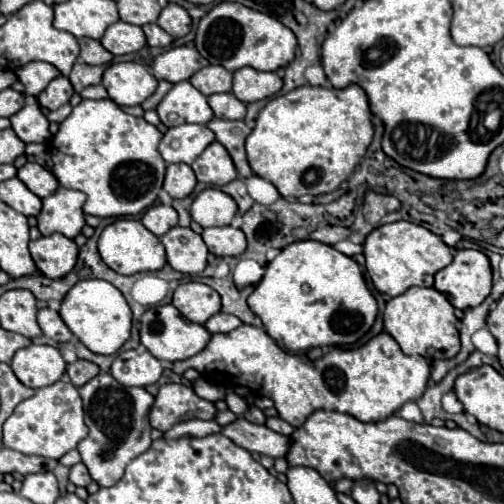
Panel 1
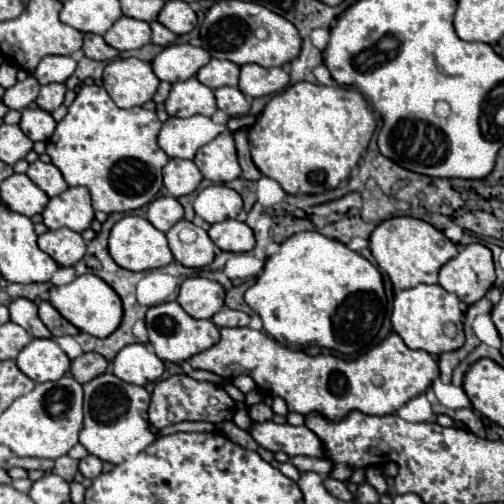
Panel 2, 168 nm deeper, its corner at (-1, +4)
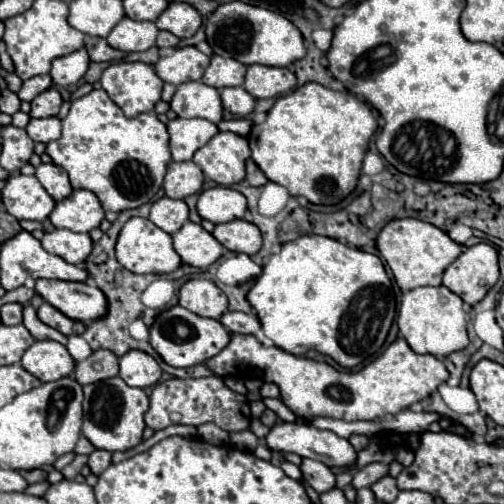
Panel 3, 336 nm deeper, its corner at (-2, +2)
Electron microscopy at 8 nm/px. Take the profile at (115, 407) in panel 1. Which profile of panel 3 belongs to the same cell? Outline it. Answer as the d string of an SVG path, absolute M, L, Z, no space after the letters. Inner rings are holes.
M110 377L92 385L84 385L84 425L82 435L96 447L104 451L128 451L142 443L144 415L148 411L148 395L126 385L120 377Z

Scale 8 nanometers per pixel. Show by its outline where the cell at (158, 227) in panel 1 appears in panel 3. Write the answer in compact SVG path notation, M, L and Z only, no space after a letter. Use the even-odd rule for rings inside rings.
M162 197L152 205L148 219L162 231L174 235L188 221L188 205L180 199Z

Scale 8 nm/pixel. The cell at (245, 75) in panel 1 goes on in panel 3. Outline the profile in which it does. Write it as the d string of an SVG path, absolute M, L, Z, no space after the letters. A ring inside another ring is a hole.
M250 65L246 71L244 89L256 99L277 98L296 87L296 75L286 67Z

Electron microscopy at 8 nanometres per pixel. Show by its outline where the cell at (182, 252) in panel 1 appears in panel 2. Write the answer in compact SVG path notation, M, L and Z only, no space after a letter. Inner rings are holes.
M181 219L167 231L167 239L175 261L185 267L205 267L215 257L215 243L207 231L191 221Z

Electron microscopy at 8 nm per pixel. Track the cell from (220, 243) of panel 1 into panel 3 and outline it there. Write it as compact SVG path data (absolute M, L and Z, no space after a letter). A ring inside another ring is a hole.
M234 219L228 223L220 223L214 227L212 235L218 243L222 243L228 251L254 255L262 247L260 231L254 223L248 223L244 219Z

